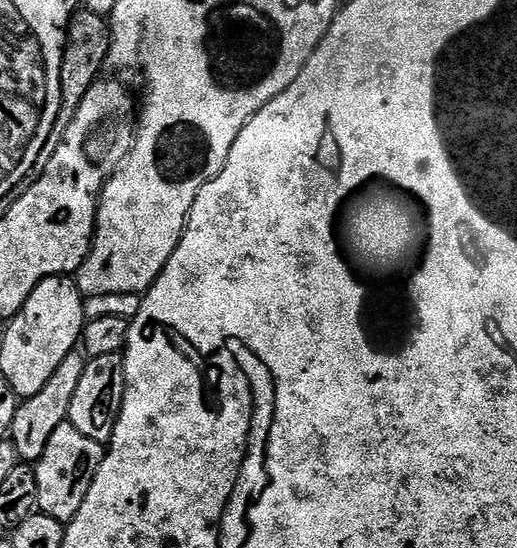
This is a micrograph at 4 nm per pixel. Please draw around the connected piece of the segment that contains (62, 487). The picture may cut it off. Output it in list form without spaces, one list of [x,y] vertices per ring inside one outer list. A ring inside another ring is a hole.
[[[72,422],[58,424],[46,443],[46,452],[34,463],[39,513],[65,524],[72,522],[74,516],[78,516],[78,508],[82,508],[82,500],[86,500],[86,492],[90,492],[90,484],[94,484],[94,476],[98,476],[105,453],[101,443],[82,436]]]

